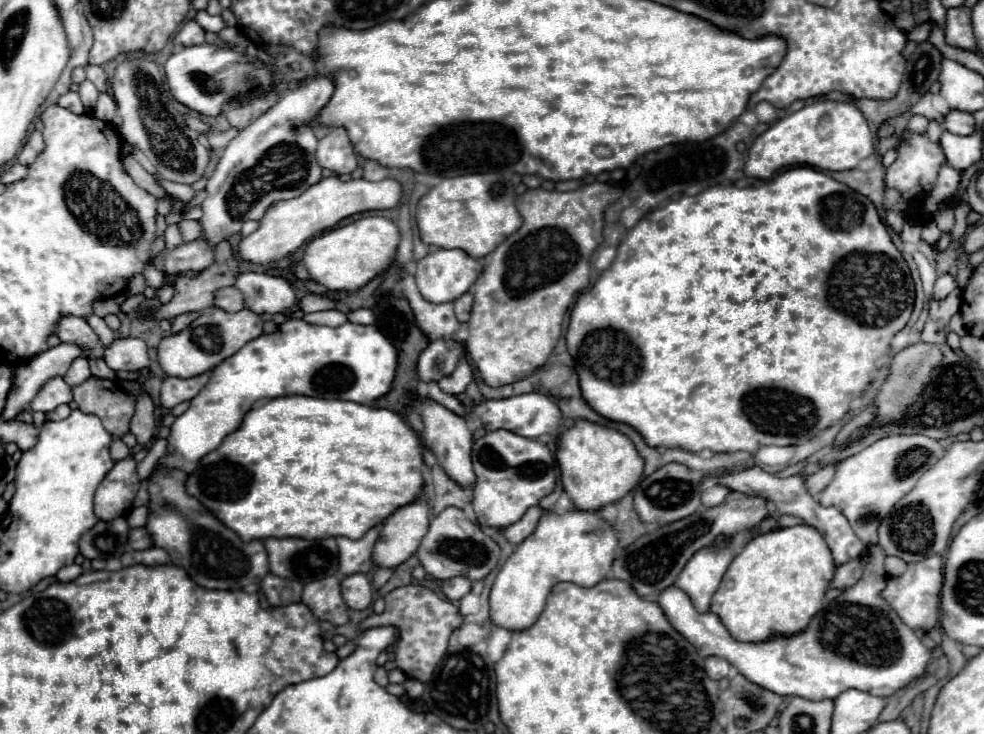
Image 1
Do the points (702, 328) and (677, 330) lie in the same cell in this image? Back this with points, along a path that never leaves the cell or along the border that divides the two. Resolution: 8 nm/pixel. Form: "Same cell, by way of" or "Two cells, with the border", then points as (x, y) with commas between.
Same cell, by way of (689, 328)

